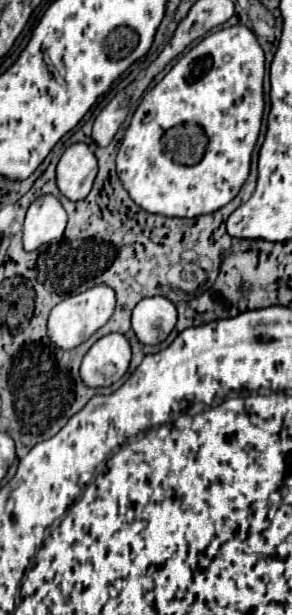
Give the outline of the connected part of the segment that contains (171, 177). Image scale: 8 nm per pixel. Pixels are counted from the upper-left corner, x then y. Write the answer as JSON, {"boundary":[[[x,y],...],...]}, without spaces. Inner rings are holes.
{"boundary":[[[234,25],[214,31],[208,37],[204,37],[196,47],[192,47],[186,55],[182,55],[178,63],[166,73],[166,77],[142,97],[138,109],[132,115],[130,127],[126,129],[126,135],[122,139],[116,157],[116,171],[130,197],[142,209],[166,217],[198,217],[230,203],[238,195],[250,171],[250,157],[260,133],[264,113],[263,79],[264,51],[252,29],[248,29],[246,25]],[[196,139],[204,145],[204,159],[192,159],[192,149],[188,151],[186,147],[186,143],[196,143]]]}

